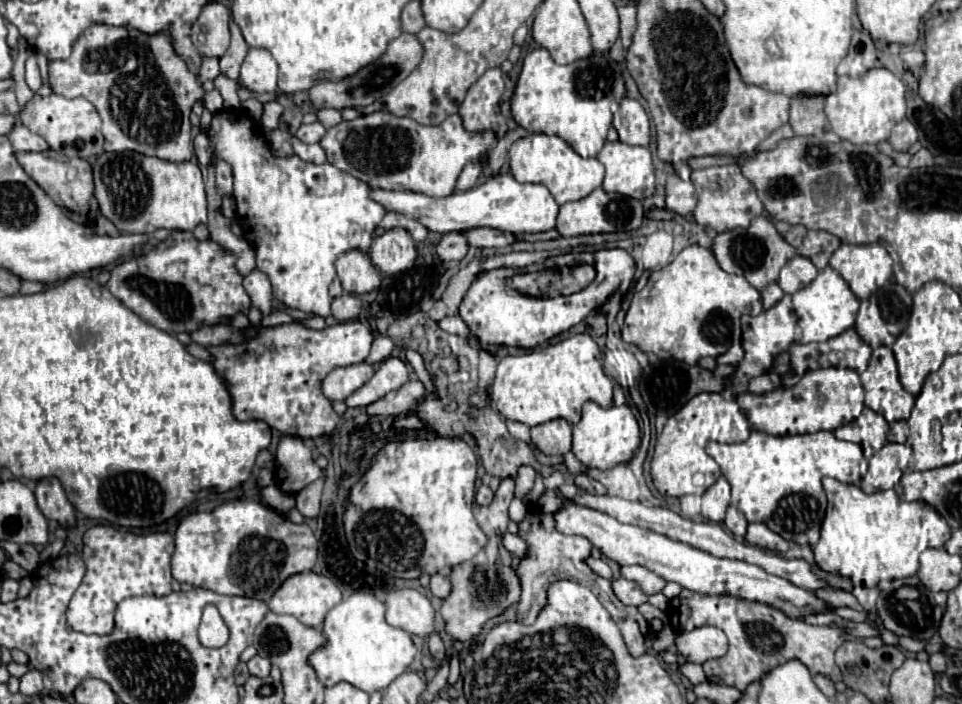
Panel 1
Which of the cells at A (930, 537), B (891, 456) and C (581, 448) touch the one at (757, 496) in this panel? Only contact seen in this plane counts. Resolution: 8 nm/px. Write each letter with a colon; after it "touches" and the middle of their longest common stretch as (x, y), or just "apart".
A: touches (838, 480)
B: touches (869, 464)
C: apart

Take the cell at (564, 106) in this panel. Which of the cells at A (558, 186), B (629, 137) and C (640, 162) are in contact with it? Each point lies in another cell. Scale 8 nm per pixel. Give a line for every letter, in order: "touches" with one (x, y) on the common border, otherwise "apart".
A: touches (565, 142)
B: touches (612, 116)
C: touches (601, 149)

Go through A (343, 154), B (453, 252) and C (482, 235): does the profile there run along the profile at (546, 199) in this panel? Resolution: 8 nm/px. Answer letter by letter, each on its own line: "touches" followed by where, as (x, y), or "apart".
A: touches (413, 192)
B: touches (452, 231)
C: touches (492, 228)

